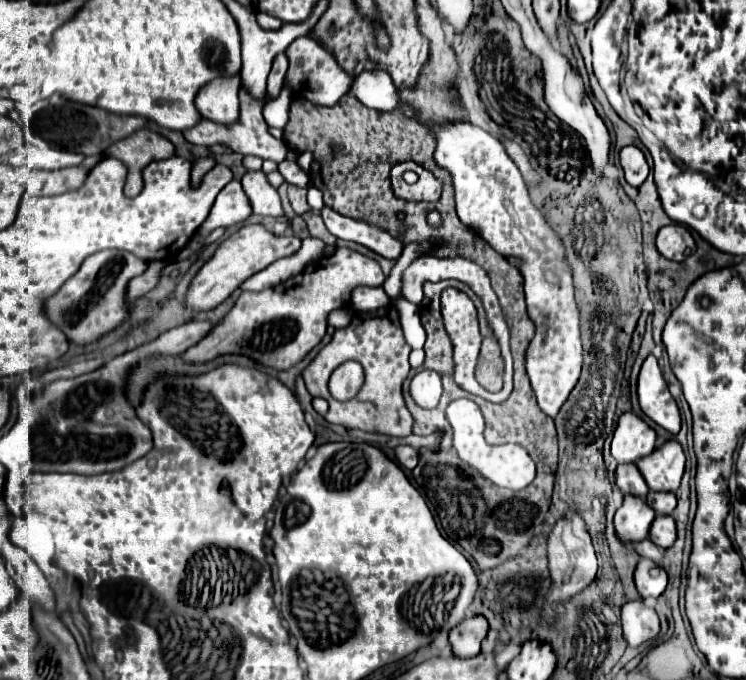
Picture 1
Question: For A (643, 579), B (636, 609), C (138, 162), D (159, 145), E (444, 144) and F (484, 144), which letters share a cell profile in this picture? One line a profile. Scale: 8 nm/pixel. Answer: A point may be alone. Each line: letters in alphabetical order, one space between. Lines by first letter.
A
B
C D
E F

